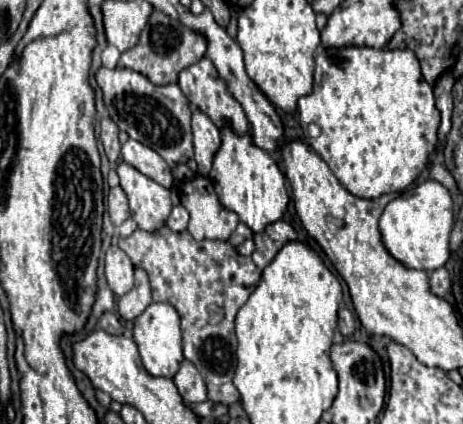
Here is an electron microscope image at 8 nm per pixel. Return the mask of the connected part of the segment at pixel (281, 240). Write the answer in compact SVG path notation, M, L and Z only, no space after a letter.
M278 220L274 224L268 224L262 232L254 234L254 244L256 250L250 256L242 256L236 252L236 248L224 240L200 240L196 242L190 232L170 232L168 226L160 228L160 232L150 234L144 230L136 230L132 236L124 238L118 242L118 246L130 256L130 260L136 266L142 266L152 284L152 300L154 302L170 302L180 318L182 318L182 348L184 348L184 358L188 358L202 374L206 388L208 388L208 400L210 402L220 402L226 406L232 406L238 402L240 394L232 384L234 370L236 370L236 334L234 334L234 318L238 308L248 300L248 296L254 292L258 286L260 274L270 264L270 260L278 254L278 250L290 242L296 240L296 232L290 224L284 220Z

